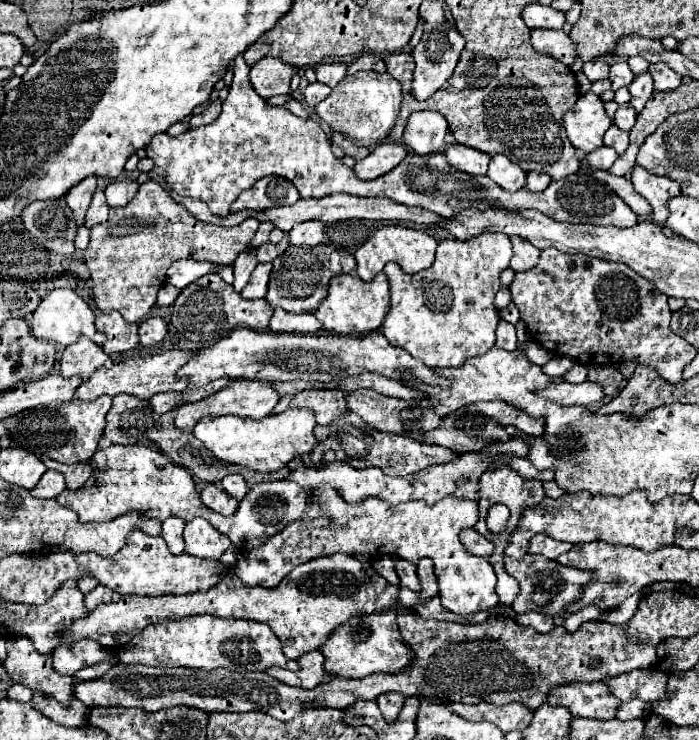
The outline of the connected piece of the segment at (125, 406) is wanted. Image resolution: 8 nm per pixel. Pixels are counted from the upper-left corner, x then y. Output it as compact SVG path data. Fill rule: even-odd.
M119 394L107 414L105 438L113 444L137 444L149 428L153 428L153 410L149 400Z

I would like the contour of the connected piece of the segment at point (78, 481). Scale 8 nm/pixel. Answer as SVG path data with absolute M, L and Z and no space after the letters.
M41 456L41 460L45 462L47 468L57 470L57 472L61 472L65 476L65 482L67 482L67 488L69 490L81 488L89 480L89 476L91 476L89 462L81 462L81 464L75 464L75 466L67 466L67 464L59 464L55 460L47 460L47 456Z

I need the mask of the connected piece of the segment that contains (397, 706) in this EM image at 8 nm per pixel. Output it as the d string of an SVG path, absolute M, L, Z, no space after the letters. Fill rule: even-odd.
M395 692L383 694L383 696L377 698L377 706L383 712L385 720L389 720L389 722L397 720L397 714L403 708L403 702L405 702L405 696L403 694L395 694Z

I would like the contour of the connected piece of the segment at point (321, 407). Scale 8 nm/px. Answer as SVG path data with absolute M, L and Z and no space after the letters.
M303 390L295 396L283 396L271 414L285 412L289 408L309 408L315 414L317 424L329 424L341 416L347 416L347 402L341 390Z

